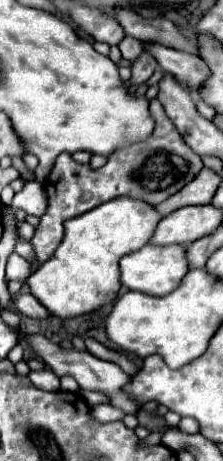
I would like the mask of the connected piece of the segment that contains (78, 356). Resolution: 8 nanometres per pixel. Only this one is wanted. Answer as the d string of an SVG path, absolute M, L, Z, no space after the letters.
M28 335L26 337L26 343L38 353L38 357L58 375L58 377L64 377L64 375L70 375L78 381L80 389L84 391L98 391L98 393L104 393L108 397L108 401L112 403L112 407L120 407L124 413L130 413L130 415L136 415L142 407L142 403L138 399L134 399L132 395L128 395L124 391L124 387L130 383L130 375L126 375L116 363L110 363L110 361L102 361L98 357L94 357L90 351L78 351L78 349L62 349L60 345L48 341L46 337L42 335Z

